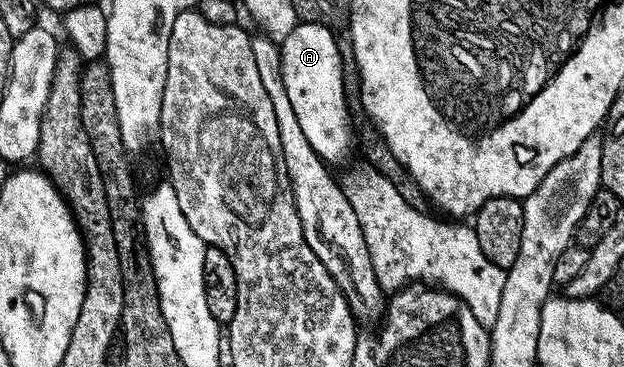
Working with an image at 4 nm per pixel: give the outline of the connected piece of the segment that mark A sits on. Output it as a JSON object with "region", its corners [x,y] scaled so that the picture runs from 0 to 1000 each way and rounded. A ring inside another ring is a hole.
{"region":[[[478,57],[474,76],[447,128],[454,232],[494,390],[522,447],[535,447],[556,428],[559,384],[567,384],[569,365],[553,270],[543,131],[527,74],[514,60]]]}

